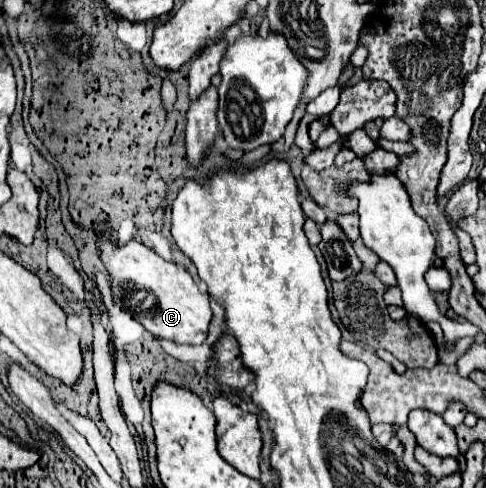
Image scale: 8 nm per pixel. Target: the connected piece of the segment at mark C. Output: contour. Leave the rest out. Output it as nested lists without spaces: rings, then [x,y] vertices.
[[[107,232],[97,234],[97,248],[111,280],[113,300],[121,310],[133,314],[133,318],[139,320],[143,328],[157,338],[173,340],[177,344],[205,342],[211,320],[209,296],[197,288],[191,274],[183,266],[159,258],[151,248],[137,240],[119,244]]]

